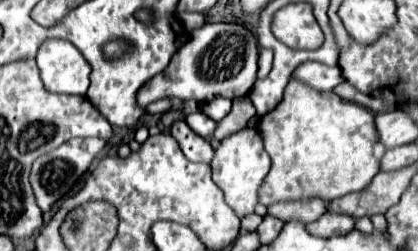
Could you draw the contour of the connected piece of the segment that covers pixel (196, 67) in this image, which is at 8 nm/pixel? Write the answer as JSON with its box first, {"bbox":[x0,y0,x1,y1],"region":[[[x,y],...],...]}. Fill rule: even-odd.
{"bbox":[137,22,257,108],"region":[[[217,22],[203,24],[191,32],[187,46],[181,46],[177,58],[173,58],[169,70],[165,74],[157,74],[144,84],[137,93],[137,102],[141,108],[157,98],[179,98],[179,100],[197,100],[199,104],[209,102],[217,96],[237,98],[249,94],[255,84],[257,74],[257,38],[253,32],[245,32],[243,24],[237,22]]]}

